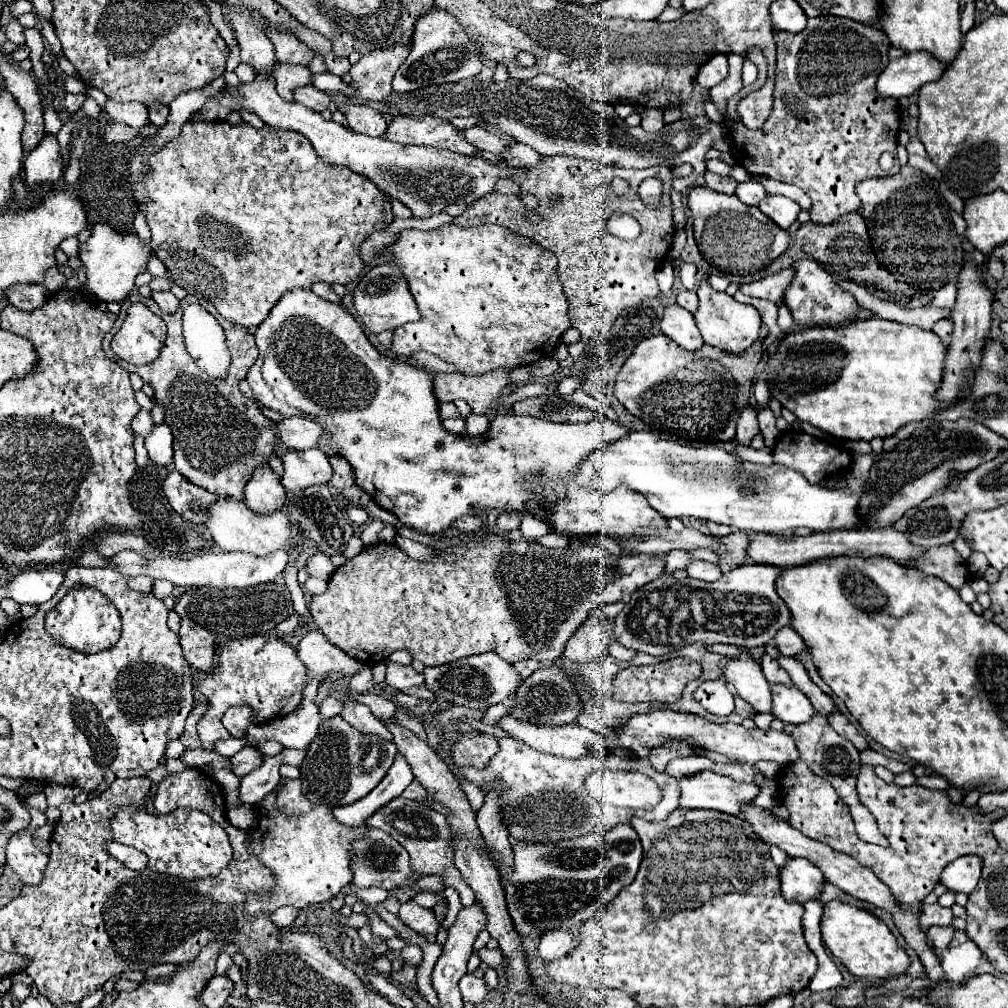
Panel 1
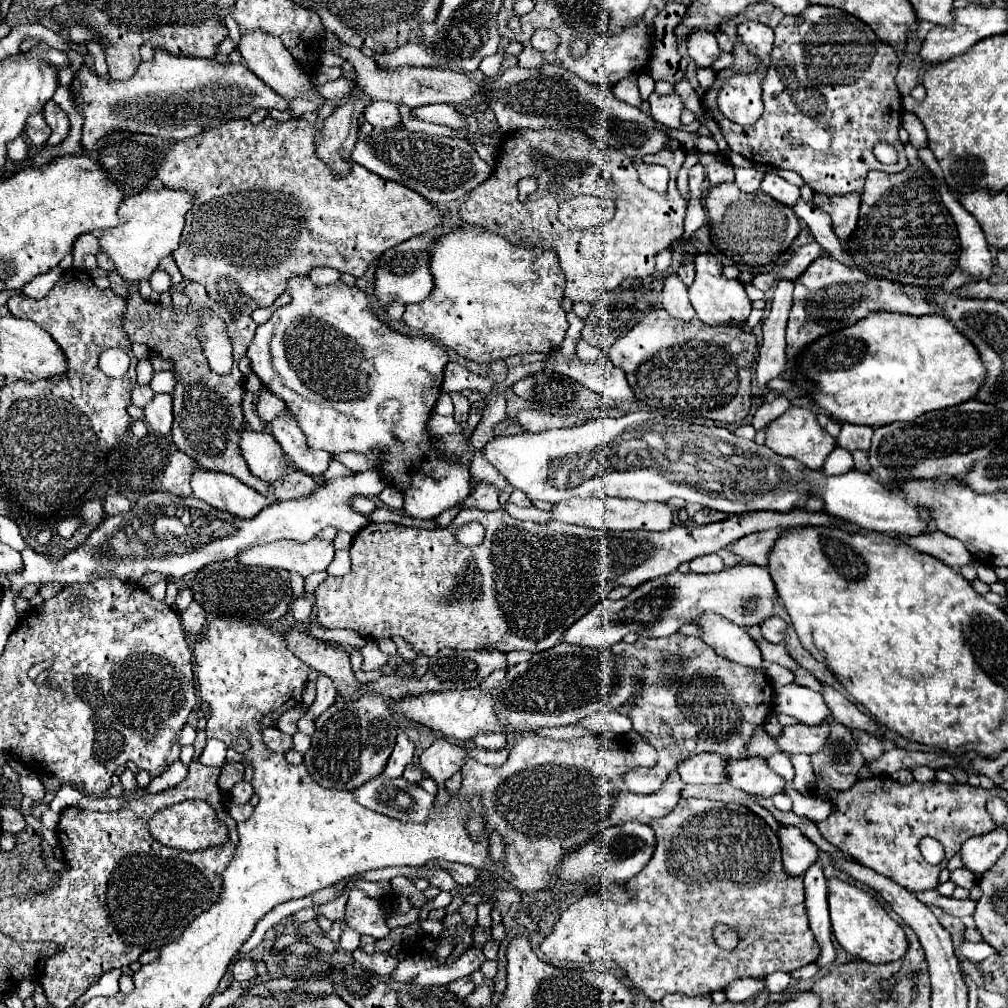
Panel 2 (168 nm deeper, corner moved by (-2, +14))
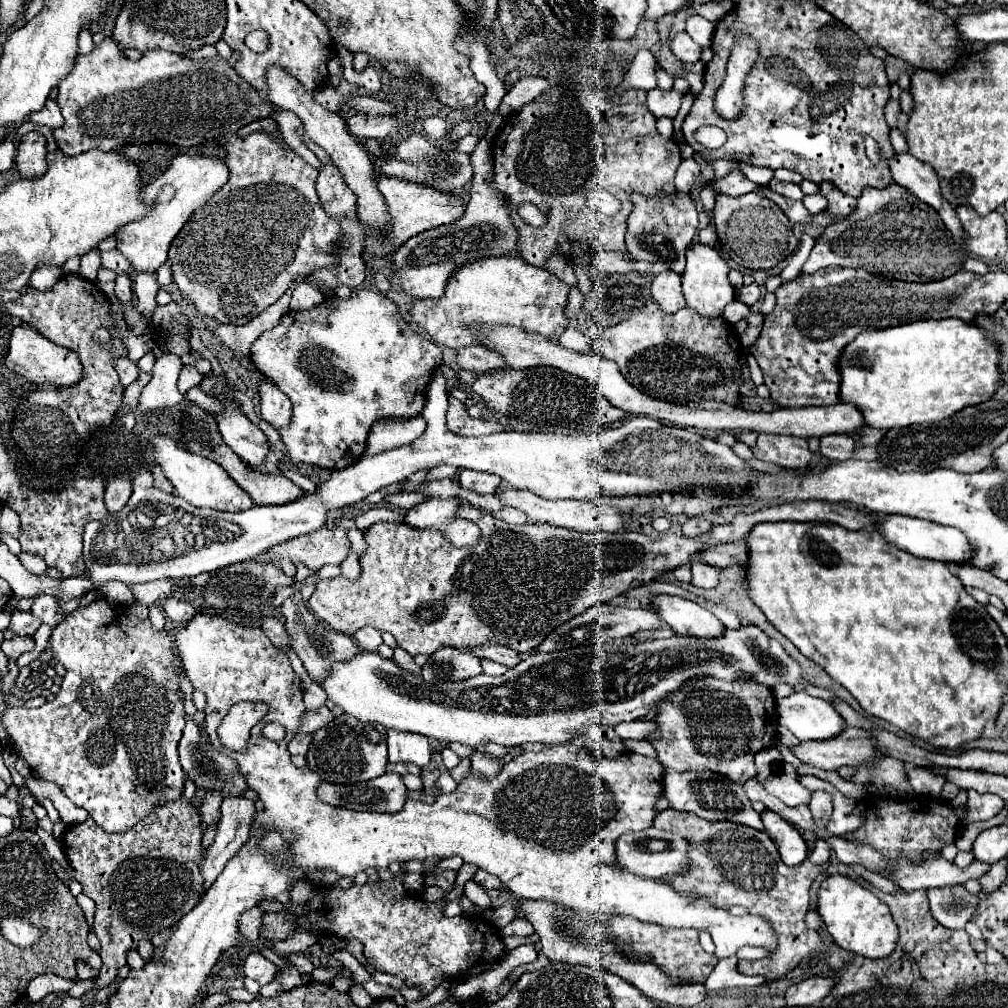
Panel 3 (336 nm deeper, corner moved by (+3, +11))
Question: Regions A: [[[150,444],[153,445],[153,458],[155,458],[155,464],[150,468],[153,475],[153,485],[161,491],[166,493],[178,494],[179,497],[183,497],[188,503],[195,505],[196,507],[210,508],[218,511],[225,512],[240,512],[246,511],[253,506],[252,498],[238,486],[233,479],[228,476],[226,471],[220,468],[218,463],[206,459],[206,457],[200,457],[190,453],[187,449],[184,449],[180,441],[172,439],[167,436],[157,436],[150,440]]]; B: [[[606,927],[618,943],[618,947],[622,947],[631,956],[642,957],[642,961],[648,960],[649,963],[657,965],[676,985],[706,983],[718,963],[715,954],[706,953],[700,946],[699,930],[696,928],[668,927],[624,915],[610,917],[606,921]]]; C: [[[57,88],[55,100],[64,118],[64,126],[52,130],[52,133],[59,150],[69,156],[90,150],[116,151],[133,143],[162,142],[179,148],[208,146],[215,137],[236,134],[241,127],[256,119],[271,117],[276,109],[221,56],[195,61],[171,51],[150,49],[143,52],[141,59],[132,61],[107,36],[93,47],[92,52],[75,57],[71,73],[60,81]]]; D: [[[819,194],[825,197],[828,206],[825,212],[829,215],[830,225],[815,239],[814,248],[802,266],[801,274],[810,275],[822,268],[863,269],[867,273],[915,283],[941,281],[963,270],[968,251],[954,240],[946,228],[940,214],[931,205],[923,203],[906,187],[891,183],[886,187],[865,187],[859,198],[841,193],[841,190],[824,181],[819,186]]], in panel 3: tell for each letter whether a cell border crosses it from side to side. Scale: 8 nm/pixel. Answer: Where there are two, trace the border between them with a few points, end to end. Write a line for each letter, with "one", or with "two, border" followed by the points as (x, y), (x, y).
A: two, border (155, 463), (173, 486), (174, 493)
B: one
C: one
D: two, border (857, 198), (854, 208), (844, 218), (831, 222)

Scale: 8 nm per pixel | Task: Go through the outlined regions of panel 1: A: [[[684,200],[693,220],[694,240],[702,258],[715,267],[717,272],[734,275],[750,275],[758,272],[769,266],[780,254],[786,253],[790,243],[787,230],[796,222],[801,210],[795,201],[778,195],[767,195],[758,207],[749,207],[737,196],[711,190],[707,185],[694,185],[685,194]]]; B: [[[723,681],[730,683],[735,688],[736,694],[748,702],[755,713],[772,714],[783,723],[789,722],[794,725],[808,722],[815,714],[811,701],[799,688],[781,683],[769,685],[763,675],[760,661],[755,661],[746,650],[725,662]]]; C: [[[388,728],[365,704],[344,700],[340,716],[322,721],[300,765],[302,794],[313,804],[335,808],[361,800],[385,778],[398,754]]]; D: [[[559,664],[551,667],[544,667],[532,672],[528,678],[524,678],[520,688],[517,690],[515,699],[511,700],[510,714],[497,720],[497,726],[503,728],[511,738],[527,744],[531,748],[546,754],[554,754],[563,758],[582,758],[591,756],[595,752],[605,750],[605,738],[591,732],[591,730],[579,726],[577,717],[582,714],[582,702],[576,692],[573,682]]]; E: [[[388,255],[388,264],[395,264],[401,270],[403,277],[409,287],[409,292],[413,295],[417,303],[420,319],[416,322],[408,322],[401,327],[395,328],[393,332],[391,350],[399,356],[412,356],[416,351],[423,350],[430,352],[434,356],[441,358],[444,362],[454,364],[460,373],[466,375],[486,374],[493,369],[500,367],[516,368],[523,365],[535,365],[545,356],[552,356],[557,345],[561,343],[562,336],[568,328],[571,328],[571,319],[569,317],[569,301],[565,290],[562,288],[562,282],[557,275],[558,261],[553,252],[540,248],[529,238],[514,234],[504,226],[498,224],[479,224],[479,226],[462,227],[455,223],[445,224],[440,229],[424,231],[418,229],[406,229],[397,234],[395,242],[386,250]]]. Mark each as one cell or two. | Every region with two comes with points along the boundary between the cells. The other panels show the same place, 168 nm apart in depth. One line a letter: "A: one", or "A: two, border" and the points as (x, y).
A: two, border (757, 207), (772, 219), (786, 231)
B: two, border (770, 685), (771, 699), (772, 713)
C: two, border (340, 717), (363, 733), (377, 735), (391, 742)
D: two, border (509, 714), (524, 721), (544, 725), (576, 722)
E: one

